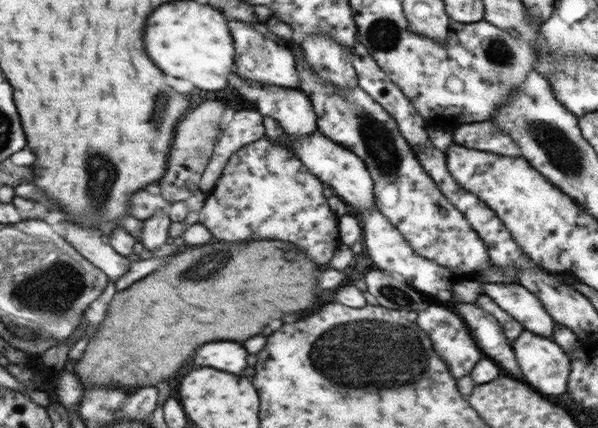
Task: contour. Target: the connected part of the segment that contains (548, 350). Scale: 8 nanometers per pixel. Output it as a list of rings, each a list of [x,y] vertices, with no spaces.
[[[524,330],[512,342],[512,352],[524,374],[524,380],[532,382],[532,386],[536,386],[536,390],[540,390],[542,394],[562,394],[566,390],[566,382],[570,380],[571,363],[568,364],[570,357],[562,352],[562,347],[556,346],[554,339],[548,340],[548,338],[542,338],[542,336],[536,336],[536,334]]]

